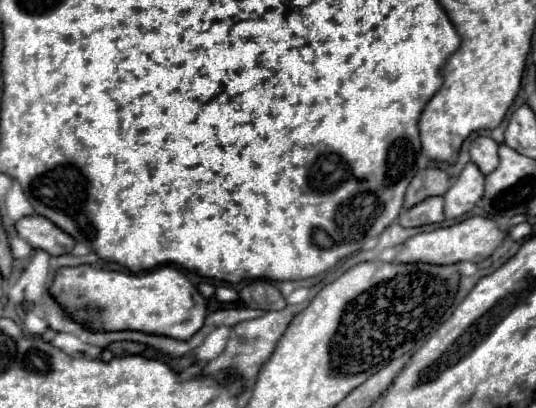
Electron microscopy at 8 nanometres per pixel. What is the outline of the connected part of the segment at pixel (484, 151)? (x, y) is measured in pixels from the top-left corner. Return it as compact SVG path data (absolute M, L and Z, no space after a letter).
M478 136L470 144L470 158L482 174L490 174L498 166L498 144L488 136Z

